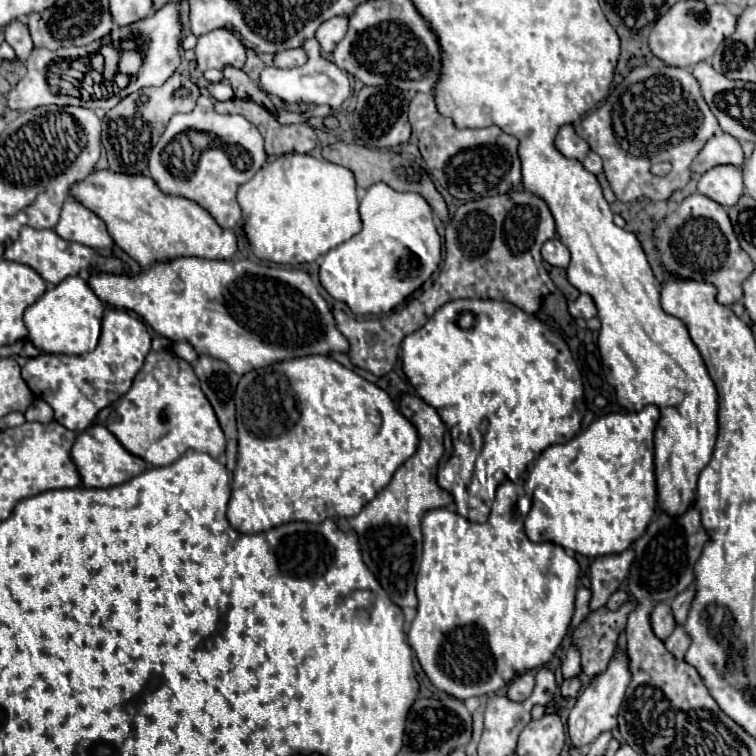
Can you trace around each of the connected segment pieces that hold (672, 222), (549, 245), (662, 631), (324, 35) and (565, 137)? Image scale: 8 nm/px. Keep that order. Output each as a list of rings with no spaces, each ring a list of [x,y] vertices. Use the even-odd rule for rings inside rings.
[[[700,193],[686,197],[672,215],[658,223],[656,239],[656,247],[666,273],[674,273],[684,279],[708,281],[716,285],[716,299],[722,305],[732,305],[742,299],[742,283],[752,275],[754,263],[748,257],[748,253],[740,249],[728,211],[722,205]]]
[[[550,239],[550,241],[544,243],[542,257],[550,265],[558,265],[558,267],[566,267],[570,263],[570,253],[558,239]]]
[[[658,603],[650,615],[650,625],[652,625],[652,631],[654,635],[660,639],[660,641],[666,641],[670,637],[670,633],[674,631],[676,627],[676,621],[674,621],[674,615],[672,615],[672,609],[670,605],[666,603]]]
[[[332,17],[318,27],[316,39],[318,39],[320,47],[326,53],[330,53],[330,51],[334,51],[334,47],[338,45],[338,41],[344,37],[346,31],[348,31],[348,19],[346,17]]]
[[[564,125],[564,127],[560,127],[554,145],[556,145],[556,149],[558,149],[564,157],[578,159],[578,161],[582,161],[582,159],[586,157],[586,153],[590,151],[588,143],[586,143],[582,137],[576,135],[576,131],[574,131],[572,125]]]

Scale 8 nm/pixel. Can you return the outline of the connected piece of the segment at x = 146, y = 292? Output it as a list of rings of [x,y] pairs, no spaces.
[[[178,257],[170,261],[156,261],[150,267],[144,267],[138,275],[128,277],[112,277],[112,273],[90,273],[88,285],[100,301],[138,313],[156,333],[172,341],[192,343],[198,353],[228,363],[230,369],[238,375],[290,357],[348,351],[348,341],[336,329],[328,303],[320,297],[318,287],[310,275],[300,269],[280,269],[252,263],[248,259],[220,261],[202,257]]]

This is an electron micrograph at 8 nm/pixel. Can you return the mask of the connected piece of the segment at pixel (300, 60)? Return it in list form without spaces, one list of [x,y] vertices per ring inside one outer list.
[[[298,47],[298,49],[288,49],[288,51],[282,51],[282,53],[276,53],[274,65],[280,67],[280,69],[292,69],[296,65],[304,65],[306,59],[308,59],[308,55],[304,53],[302,47]]]

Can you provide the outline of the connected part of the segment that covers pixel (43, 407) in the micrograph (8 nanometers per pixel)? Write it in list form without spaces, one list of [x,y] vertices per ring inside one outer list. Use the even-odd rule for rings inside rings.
[[[36,399],[28,411],[24,413],[26,421],[38,421],[38,423],[48,423],[48,421],[54,421],[54,413],[52,413],[52,407],[46,403],[46,401],[40,401]]]

